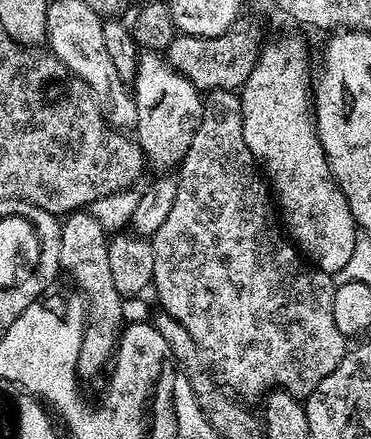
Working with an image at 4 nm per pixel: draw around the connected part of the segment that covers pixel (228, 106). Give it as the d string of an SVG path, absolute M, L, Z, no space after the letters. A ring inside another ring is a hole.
M214 89L203 97L203 102L202 122L198 122L194 142L190 142L190 150L185 154L184 161L178 166L176 182L178 194L174 194L174 206L171 207L166 222L162 222L162 226L158 226L158 230L150 238L154 250L152 288L157 298L160 299L159 307L170 318L186 326L186 334L190 334L190 338L194 338L201 353L206 354L215 375L222 381L225 389L231 390L237 397L245 396L245 398L240 397L245 401L256 399L259 401L267 397L268 393L273 390L283 390L290 393L291 396L306 398L318 386L318 382L322 382L322 378L326 378L326 374L333 372L338 362L342 362L346 351L346 345L344 345L346 338L342 331L338 330L333 315L334 294L337 286L332 283L329 273L321 272L319 268L306 262L295 243L286 235L278 219L278 208L274 203L273 193L258 167L258 161L253 156L250 146L246 146L246 134L242 130L242 102L239 95L230 89Z

